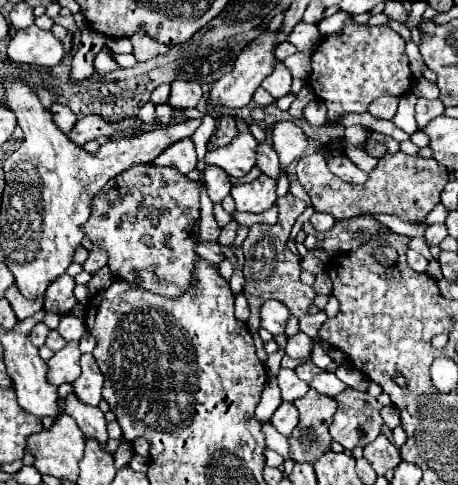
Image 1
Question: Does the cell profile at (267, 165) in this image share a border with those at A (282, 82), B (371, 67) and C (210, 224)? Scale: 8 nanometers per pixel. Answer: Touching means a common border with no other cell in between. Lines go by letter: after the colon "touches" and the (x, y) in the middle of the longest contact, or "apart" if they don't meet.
A: apart
B: apart
C: apart

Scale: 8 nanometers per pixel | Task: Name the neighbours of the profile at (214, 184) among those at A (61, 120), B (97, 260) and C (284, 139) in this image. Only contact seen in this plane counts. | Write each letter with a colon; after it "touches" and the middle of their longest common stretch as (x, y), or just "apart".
A: apart
B: apart
C: apart

